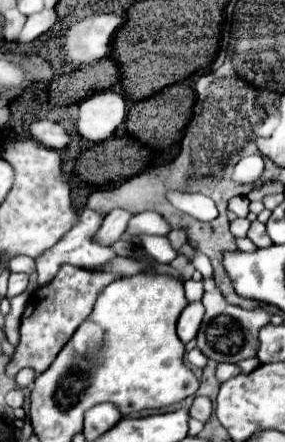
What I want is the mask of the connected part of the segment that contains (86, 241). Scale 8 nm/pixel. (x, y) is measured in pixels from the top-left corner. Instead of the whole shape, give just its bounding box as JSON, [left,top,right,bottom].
[36,209,117,285]

